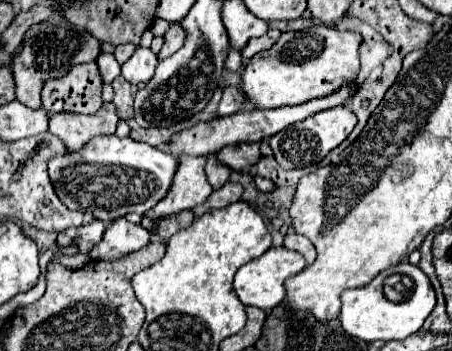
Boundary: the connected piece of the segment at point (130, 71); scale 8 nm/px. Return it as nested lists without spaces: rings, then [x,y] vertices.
[[[137,48],[133,52],[133,56],[121,66],[123,70],[123,78],[129,80],[131,84],[139,84],[139,82],[147,82],[157,66],[157,56],[151,52],[151,48]]]

